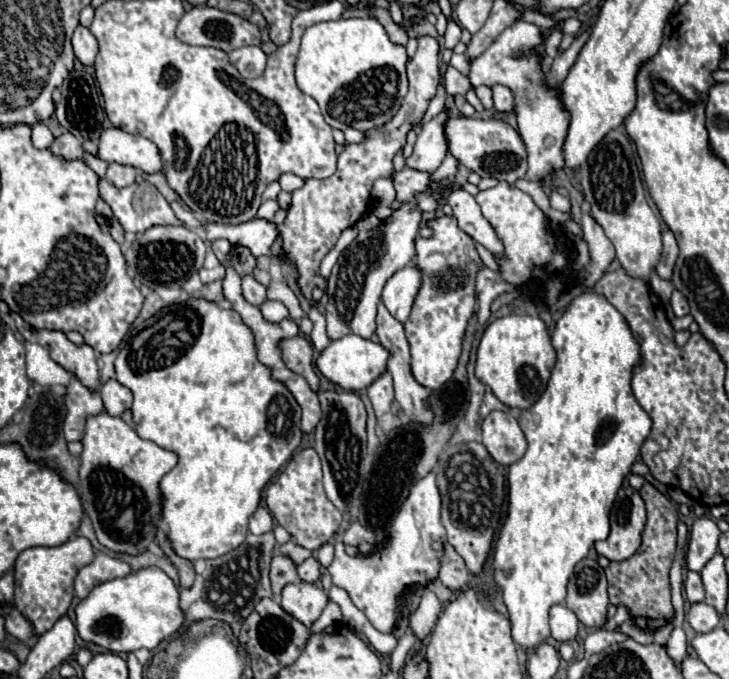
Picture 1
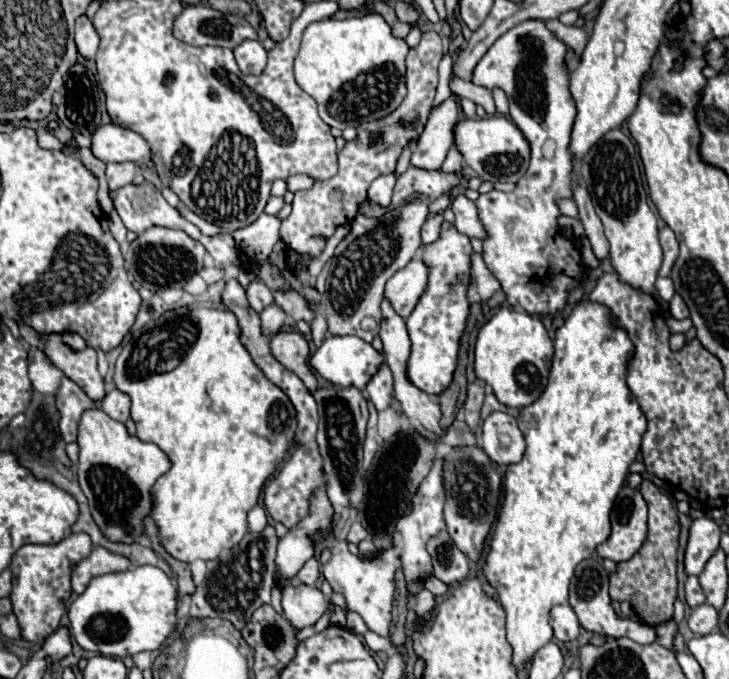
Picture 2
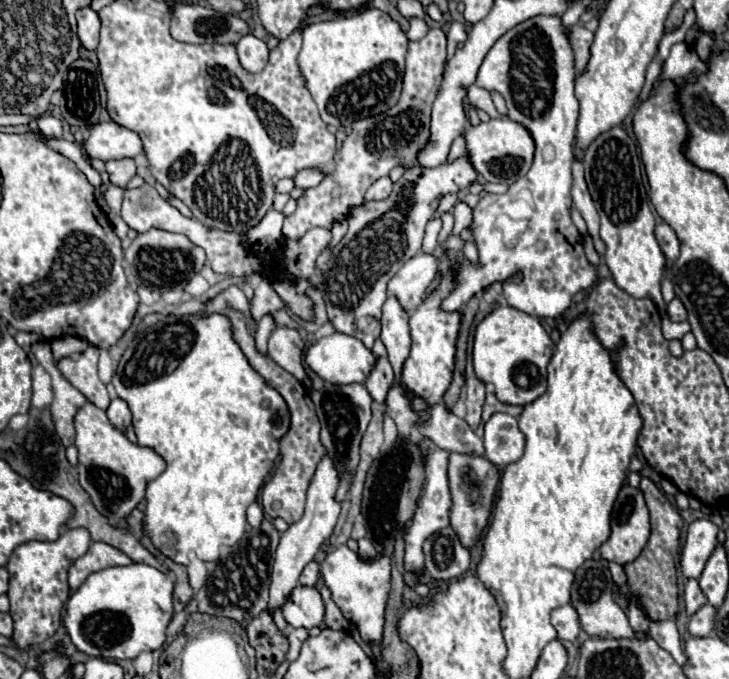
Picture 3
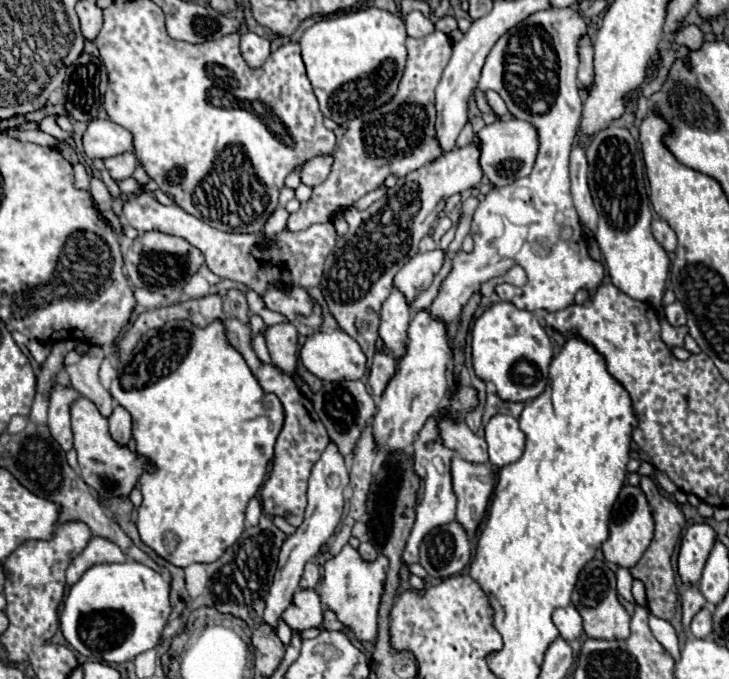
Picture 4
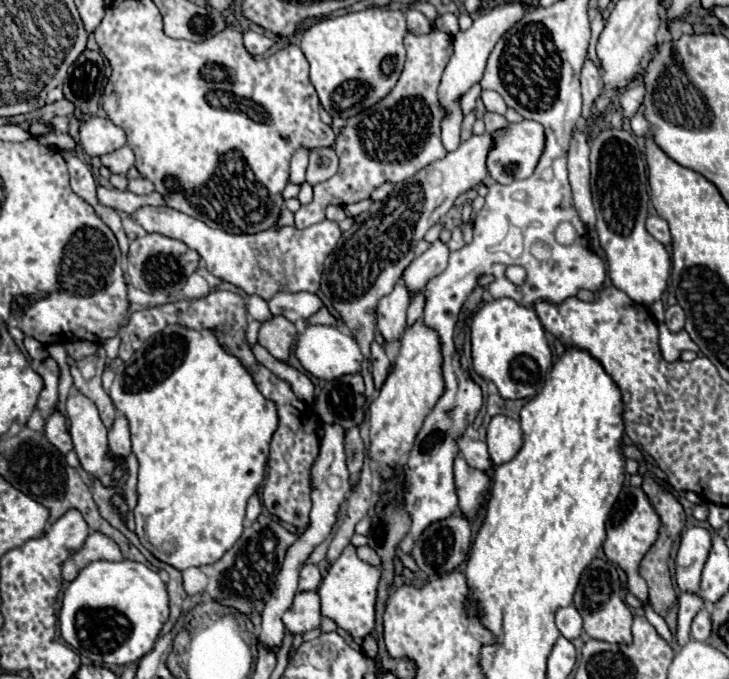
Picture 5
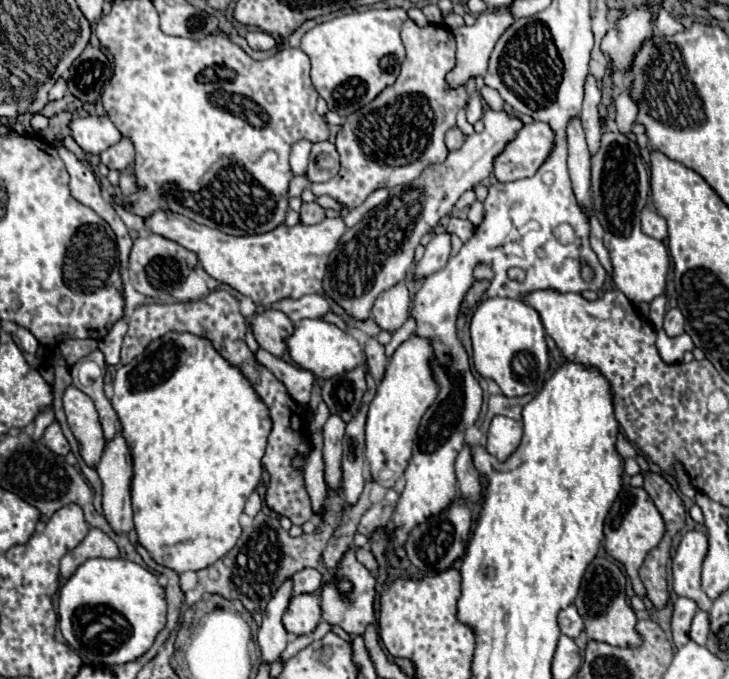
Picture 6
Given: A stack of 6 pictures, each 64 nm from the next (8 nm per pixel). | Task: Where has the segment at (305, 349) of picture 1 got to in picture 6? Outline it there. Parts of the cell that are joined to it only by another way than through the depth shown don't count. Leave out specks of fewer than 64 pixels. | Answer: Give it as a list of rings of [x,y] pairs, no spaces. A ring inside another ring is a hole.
[[[266,308],[260,314],[252,314],[248,318],[248,326],[252,328],[252,334],[256,338],[256,342],[260,344],[260,348],[268,350],[274,356],[282,356],[284,354],[284,336],[288,336],[288,332],[292,332],[292,322],[288,320],[288,316],[284,316],[284,312],[274,310],[274,308]]]

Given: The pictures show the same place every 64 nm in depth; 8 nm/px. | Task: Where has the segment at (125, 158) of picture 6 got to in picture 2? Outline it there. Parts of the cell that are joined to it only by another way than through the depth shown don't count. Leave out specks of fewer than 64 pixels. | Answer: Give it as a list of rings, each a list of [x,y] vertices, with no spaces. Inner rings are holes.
[[[110,162],[110,164],[106,164],[106,178],[108,178],[110,190],[132,184],[134,174],[136,174],[136,164],[132,164],[132,162],[118,162],[118,164]]]

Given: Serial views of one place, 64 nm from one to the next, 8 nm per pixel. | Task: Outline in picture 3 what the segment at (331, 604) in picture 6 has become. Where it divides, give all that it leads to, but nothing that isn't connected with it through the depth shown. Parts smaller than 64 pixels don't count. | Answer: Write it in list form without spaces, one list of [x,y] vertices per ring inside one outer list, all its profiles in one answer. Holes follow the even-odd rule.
[[[344,544],[326,556],[320,572],[324,586],[330,588],[332,600],[342,610],[344,618],[356,624],[366,642],[380,642],[384,626],[384,606],[390,592],[390,560],[360,560],[360,556]]]

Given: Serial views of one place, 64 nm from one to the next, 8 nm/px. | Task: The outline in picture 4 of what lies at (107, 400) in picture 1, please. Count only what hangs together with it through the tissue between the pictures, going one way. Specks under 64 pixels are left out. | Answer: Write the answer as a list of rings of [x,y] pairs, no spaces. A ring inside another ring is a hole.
[[[116,406],[114,412],[112,412],[112,416],[108,418],[108,424],[110,424],[110,434],[112,434],[112,438],[114,438],[120,446],[128,446],[128,442],[130,442],[130,426],[132,426],[128,412],[126,412],[124,408]]]

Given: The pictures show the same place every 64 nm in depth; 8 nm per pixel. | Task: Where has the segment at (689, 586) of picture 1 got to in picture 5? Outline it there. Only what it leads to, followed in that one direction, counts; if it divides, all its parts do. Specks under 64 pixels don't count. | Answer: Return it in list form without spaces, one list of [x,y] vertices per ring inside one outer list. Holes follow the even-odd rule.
[[[686,592],[680,594],[680,598],[678,598],[678,628],[676,628],[678,646],[684,646],[690,640],[692,618],[702,608],[704,608],[704,600],[700,596],[692,596],[692,594],[686,594]]]

